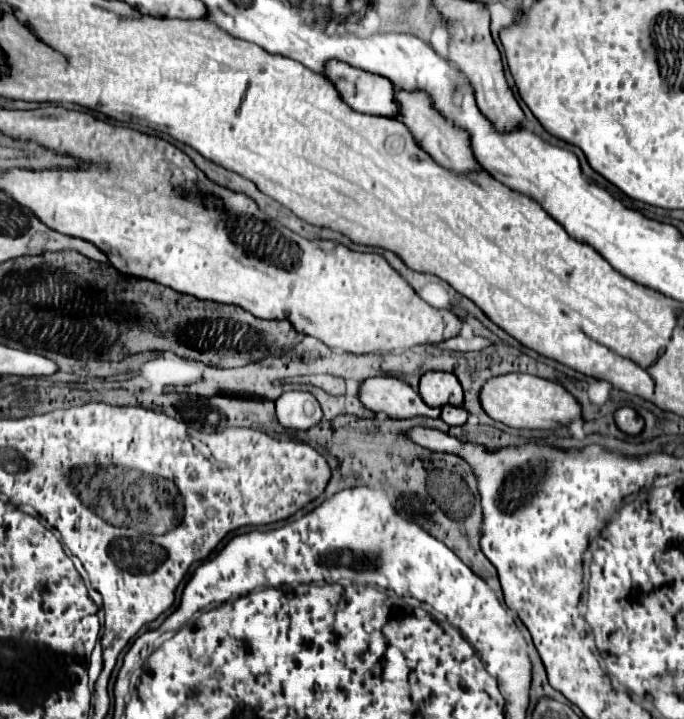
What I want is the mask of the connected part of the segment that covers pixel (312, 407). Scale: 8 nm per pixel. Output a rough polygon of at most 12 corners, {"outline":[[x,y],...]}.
{"outline":[[287,391],[275,405],[281,425],[309,429],[323,417],[309,391]]}

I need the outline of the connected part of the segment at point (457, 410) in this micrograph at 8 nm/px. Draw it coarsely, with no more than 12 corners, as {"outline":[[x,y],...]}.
{"outline":[[455,405],[441,407],[449,425],[465,425],[469,411]]}

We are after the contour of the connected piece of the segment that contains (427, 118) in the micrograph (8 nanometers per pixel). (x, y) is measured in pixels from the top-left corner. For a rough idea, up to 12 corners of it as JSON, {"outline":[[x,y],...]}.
{"outline":[[397,91],[417,143],[447,169],[481,169],[469,135],[423,93]]}

